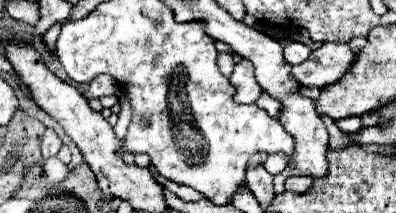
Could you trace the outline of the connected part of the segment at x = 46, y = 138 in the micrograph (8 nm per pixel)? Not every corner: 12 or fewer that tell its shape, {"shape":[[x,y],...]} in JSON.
{"shape":[[47,128],[41,142],[43,158],[57,156],[61,138]]}

